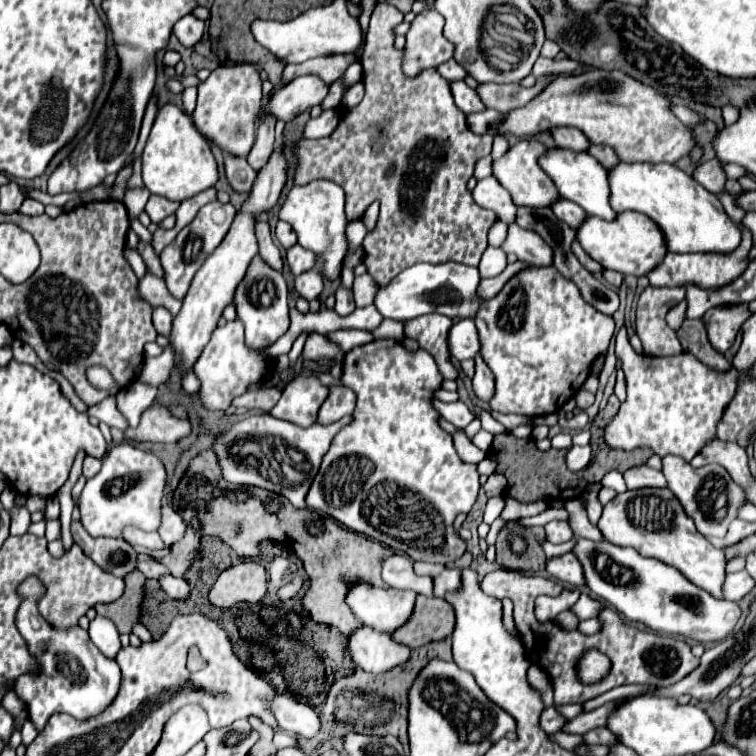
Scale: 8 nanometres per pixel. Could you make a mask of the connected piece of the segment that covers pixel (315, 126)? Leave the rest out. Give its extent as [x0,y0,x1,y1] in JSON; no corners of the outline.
[304,109,340,139]

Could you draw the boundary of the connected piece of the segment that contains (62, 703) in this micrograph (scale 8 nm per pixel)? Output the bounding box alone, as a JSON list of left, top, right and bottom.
[16,577,122,733]

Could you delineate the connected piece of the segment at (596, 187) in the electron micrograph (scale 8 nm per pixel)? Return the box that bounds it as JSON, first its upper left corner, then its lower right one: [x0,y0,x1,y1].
[540,149,618,221]

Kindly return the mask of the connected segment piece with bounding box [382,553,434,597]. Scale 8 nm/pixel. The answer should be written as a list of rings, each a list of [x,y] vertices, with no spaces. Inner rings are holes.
[[[396,553],[396,555],[392,555],[384,561],[382,579],[388,587],[412,589],[414,593],[432,597],[432,589],[434,589],[432,577],[416,575],[414,569],[412,569],[412,561],[404,553]]]

